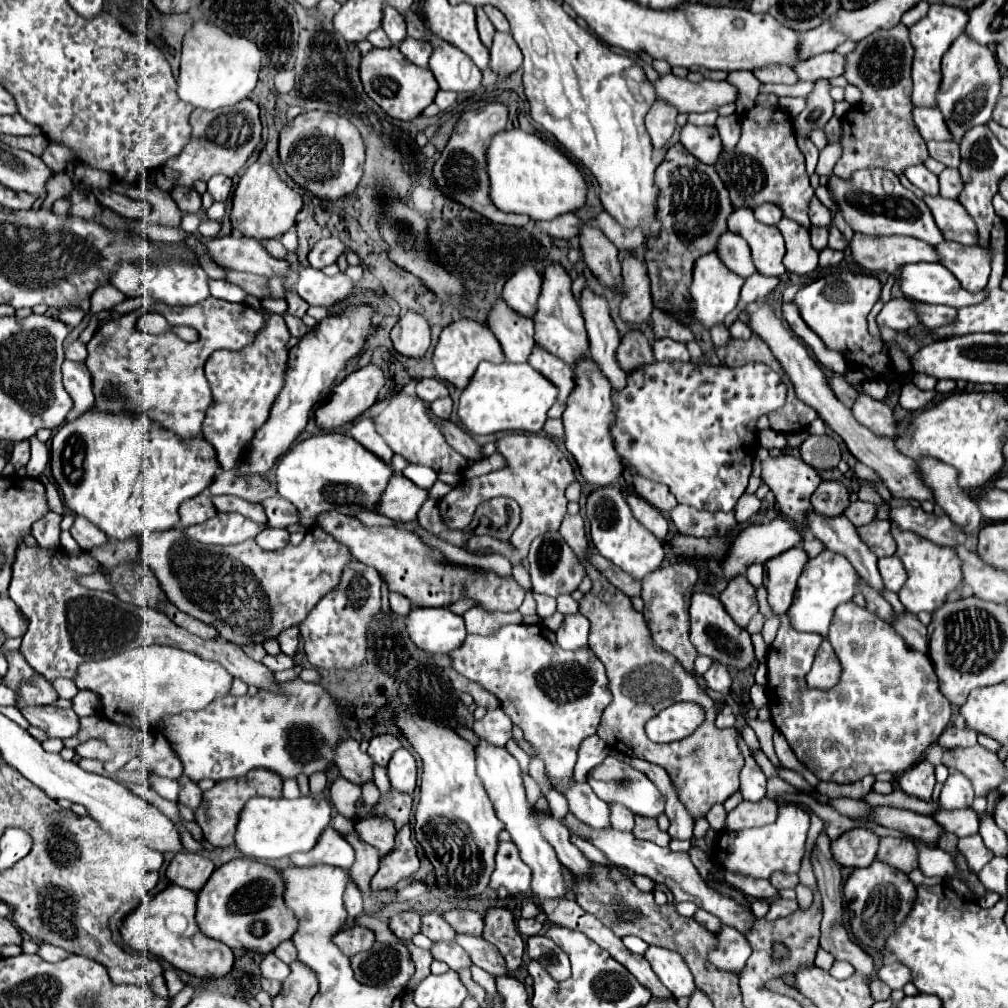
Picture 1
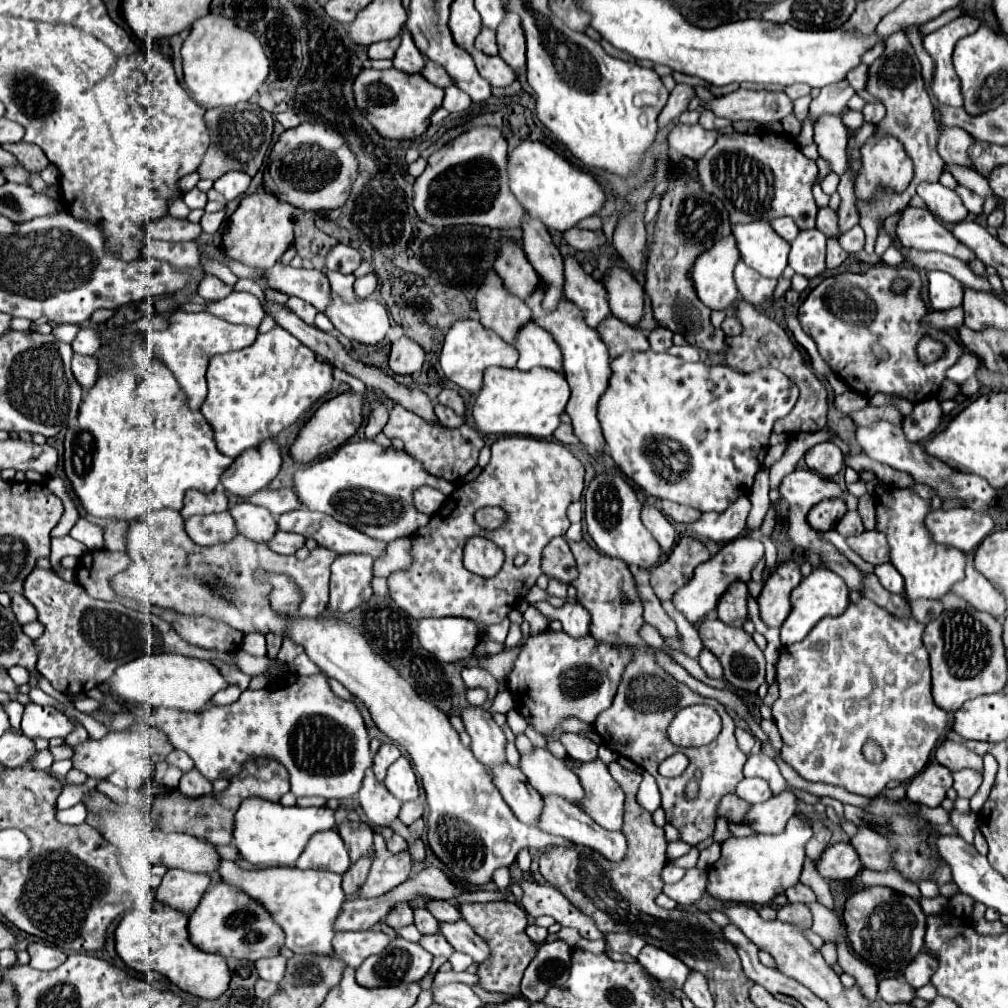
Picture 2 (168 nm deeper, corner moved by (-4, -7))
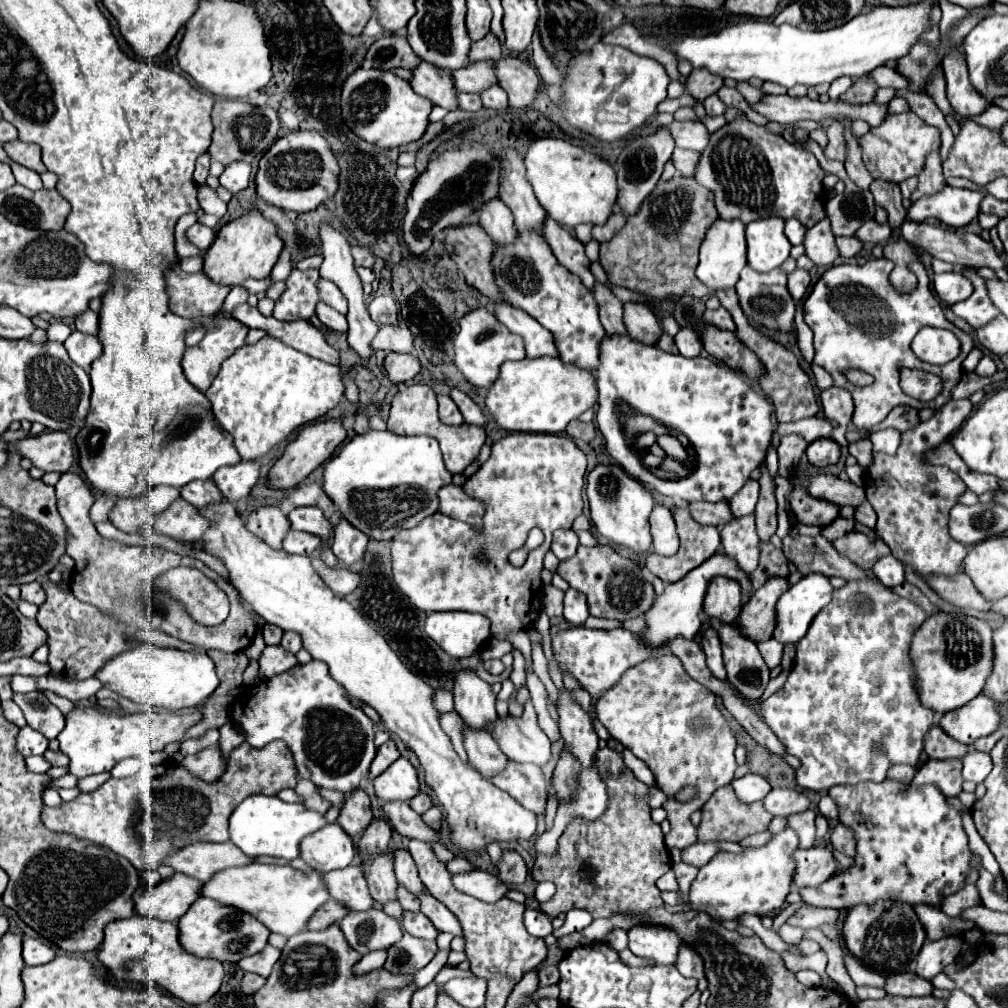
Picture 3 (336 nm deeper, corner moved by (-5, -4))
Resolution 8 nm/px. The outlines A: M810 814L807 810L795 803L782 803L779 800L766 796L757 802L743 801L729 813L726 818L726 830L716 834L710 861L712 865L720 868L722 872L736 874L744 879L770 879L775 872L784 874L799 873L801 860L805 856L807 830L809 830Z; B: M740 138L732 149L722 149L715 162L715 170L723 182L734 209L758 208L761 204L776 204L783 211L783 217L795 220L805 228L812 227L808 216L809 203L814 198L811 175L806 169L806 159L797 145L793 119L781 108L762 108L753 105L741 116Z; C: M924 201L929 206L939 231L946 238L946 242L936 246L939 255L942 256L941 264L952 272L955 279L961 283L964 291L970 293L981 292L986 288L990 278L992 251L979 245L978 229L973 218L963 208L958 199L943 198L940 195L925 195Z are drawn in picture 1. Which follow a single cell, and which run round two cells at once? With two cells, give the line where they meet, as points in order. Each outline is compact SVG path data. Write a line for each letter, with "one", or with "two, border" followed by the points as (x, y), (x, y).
A: two, border (781, 802), (777, 809), (775, 820), (766, 825), (744, 827), (738, 830), (726, 829)
B: one
C: two, border (946, 241), (952, 240), (967, 245), (978, 245)

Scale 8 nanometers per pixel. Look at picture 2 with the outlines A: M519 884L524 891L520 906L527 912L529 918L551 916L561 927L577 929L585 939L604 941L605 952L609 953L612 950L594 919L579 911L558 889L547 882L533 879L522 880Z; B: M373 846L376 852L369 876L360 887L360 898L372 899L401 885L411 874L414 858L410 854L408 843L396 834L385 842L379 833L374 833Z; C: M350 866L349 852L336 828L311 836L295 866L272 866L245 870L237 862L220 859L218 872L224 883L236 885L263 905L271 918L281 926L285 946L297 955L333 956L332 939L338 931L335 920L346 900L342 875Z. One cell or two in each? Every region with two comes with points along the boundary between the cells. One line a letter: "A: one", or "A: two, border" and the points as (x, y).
A: one
B: two, border (386, 843), (385, 847), (392, 853), (407, 848)
C: two, border (295, 866), (302, 869), (330, 870), (341, 876)

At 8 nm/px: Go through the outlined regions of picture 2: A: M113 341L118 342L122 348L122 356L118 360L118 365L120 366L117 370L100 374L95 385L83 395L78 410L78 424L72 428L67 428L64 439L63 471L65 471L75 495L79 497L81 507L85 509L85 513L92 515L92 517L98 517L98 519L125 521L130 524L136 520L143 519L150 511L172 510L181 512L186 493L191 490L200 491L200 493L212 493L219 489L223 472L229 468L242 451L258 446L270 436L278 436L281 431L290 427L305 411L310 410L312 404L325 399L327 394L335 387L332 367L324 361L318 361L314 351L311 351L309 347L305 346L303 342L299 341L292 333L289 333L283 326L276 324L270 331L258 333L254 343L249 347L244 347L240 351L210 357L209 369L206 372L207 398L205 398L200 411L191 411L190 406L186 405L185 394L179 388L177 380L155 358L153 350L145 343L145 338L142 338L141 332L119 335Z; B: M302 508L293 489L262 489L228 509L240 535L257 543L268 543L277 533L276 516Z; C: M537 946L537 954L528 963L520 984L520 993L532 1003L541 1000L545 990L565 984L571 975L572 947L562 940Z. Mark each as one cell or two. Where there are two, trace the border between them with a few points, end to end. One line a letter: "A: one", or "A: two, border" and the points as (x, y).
A: two, border (200, 411), (213, 431), (216, 447), (233, 460)
B: two, border (245, 500), (263, 506), (275, 516)
C: one

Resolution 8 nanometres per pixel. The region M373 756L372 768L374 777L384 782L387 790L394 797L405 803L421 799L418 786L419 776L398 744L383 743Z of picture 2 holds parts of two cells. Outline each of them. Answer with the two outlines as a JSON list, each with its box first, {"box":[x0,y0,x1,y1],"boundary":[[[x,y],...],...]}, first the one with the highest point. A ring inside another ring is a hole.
[{"box":[371,742,404,782],"boundary":[[[394,742],[383,743],[378,750],[379,751],[373,755],[374,759],[371,770],[373,770],[376,779],[384,782],[389,766],[391,766],[391,764],[394,763],[396,759],[399,759],[404,753],[398,744],[394,744]]]},{"box":[384,754,421,803],"boundary":[[[405,754],[389,766],[384,779],[385,787],[400,803],[421,799],[418,782],[419,776]]]}]

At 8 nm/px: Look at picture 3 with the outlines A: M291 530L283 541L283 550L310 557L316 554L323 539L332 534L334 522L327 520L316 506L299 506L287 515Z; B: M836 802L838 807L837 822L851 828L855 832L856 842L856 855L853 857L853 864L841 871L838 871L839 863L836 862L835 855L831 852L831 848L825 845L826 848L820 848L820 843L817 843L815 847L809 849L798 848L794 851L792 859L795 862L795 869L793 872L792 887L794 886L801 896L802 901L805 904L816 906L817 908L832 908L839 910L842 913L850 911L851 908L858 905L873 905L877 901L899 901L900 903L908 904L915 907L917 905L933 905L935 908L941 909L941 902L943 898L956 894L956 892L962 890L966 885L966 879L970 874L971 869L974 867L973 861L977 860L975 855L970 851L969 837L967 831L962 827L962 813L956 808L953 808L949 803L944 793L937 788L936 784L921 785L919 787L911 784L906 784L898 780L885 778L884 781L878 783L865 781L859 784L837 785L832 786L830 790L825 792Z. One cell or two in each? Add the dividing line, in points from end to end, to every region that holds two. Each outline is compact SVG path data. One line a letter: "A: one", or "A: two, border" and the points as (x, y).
A: two, border (291, 529), (308, 531), (322, 539)
B: two, border (838, 871), (818, 885), (804, 886), (798, 890)

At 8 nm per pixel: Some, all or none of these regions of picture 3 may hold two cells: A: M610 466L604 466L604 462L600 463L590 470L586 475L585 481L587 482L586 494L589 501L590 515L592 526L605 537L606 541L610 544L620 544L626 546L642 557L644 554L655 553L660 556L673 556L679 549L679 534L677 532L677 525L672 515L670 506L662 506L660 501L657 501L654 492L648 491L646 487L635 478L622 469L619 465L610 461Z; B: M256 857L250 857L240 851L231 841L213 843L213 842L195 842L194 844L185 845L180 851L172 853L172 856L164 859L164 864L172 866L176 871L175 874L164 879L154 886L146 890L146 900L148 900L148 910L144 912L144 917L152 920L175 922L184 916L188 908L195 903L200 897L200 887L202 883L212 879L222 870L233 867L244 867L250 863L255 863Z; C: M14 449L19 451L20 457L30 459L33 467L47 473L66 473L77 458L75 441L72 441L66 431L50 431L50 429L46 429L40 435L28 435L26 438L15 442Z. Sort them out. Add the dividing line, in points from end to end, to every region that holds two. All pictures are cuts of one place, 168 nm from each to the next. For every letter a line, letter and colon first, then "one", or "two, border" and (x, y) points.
A: two, border (656, 500), (648, 516), (651, 536), (650, 551)
B: two, border (176, 872), (180, 871), (203, 882)
C: one

